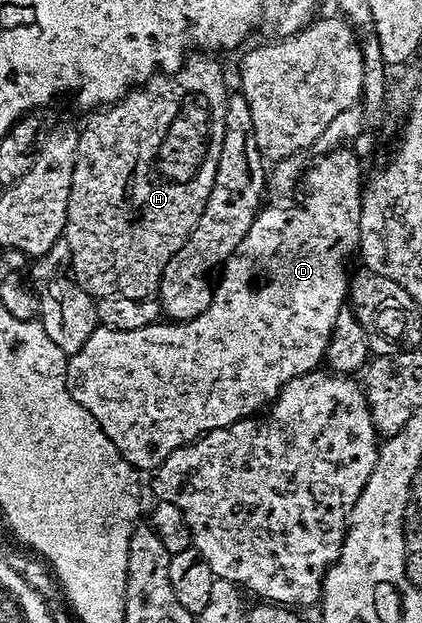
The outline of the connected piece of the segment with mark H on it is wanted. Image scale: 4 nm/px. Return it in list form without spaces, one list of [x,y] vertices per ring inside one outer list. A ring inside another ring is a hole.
[[[188,58],[174,73],[156,73],[147,80],[142,89],[132,90],[123,96],[118,103],[100,110],[87,123],[87,128],[79,131],[79,144],[75,154],[75,168],[73,169],[73,185],[69,189],[69,209],[67,210],[67,224],[63,230],[67,251],[71,254],[70,274],[75,284],[92,299],[98,301],[105,297],[133,297],[134,299],[149,299],[158,292],[161,273],[165,265],[185,245],[189,233],[199,220],[199,214],[205,209],[205,201],[209,201],[209,193],[213,189],[213,177],[217,177],[217,161],[221,157],[221,145],[225,137],[225,109],[229,98],[229,90],[223,84],[223,71],[214,63],[214,58]],[[141,123],[167,123],[167,129],[161,135],[161,157],[151,161],[149,165],[141,165]]]

